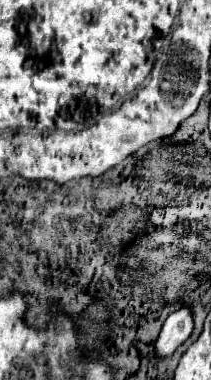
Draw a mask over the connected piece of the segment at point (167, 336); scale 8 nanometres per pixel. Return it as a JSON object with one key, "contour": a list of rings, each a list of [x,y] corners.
{"contour":[[[180,308],[174,314],[170,314],[162,326],[162,332],[154,344],[156,358],[168,358],[172,356],[178,346],[182,346],[190,334],[192,334],[192,310],[190,308]]]}

